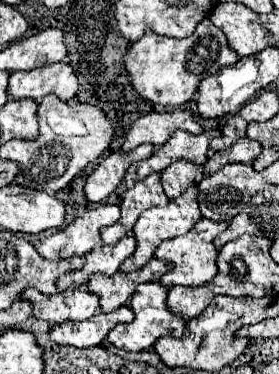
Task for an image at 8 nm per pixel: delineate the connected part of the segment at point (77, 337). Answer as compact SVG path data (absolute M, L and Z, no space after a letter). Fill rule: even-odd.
M121 306L109 314L97 312L95 316L91 316L91 320L57 324L51 328L49 338L51 338L51 342L61 344L61 346L91 348L91 346L99 346L101 340L107 336L107 332L113 326L117 326L121 322L131 322L131 320L133 320L133 312L129 310L129 306Z

